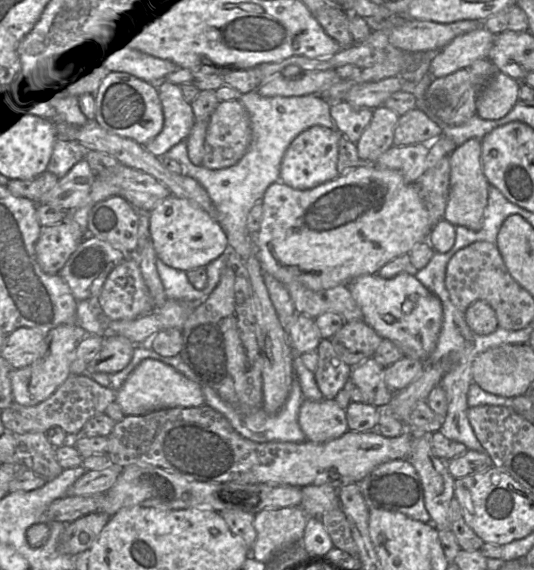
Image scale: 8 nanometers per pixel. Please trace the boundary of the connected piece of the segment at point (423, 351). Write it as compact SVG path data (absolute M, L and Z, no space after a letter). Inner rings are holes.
M399 273L384 279L376 274L365 275L347 284L350 293L363 315L362 321L372 327L381 338L392 341L403 353L403 356L425 361L434 351L442 327L443 309L438 297L426 289L414 274Z

